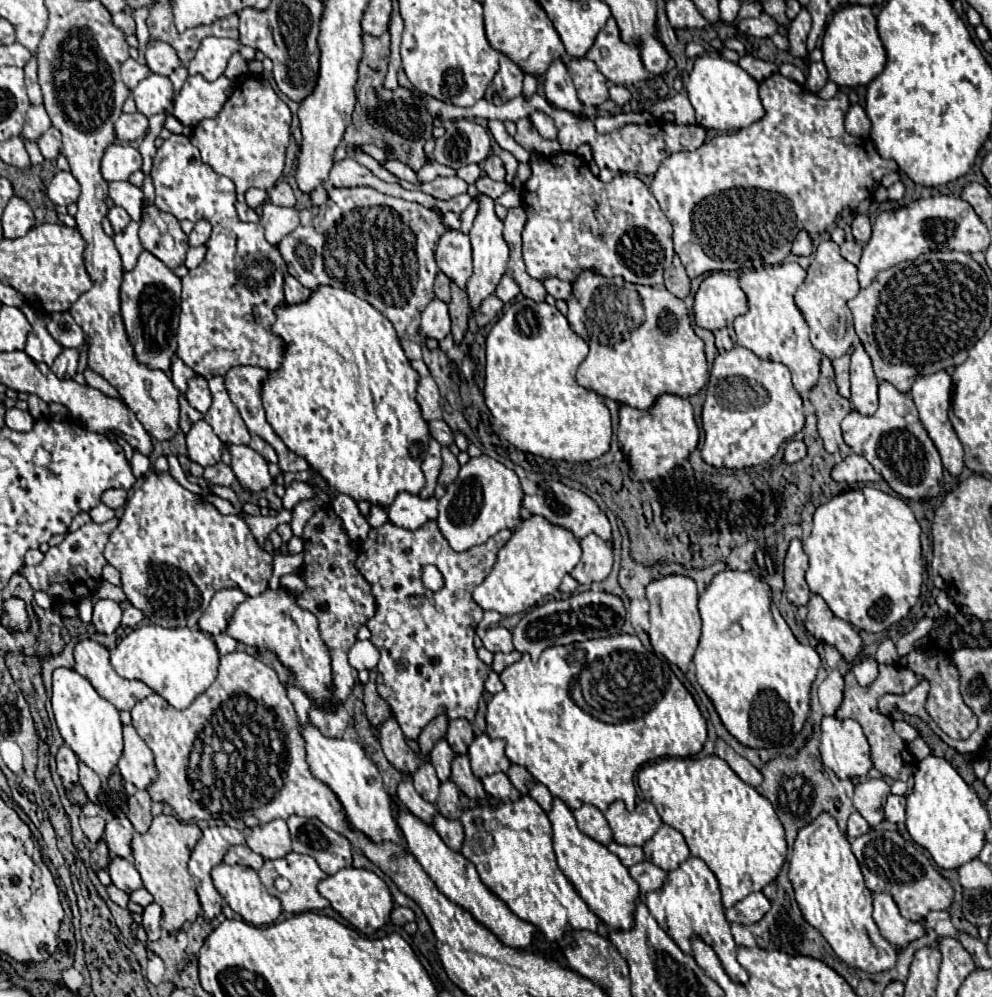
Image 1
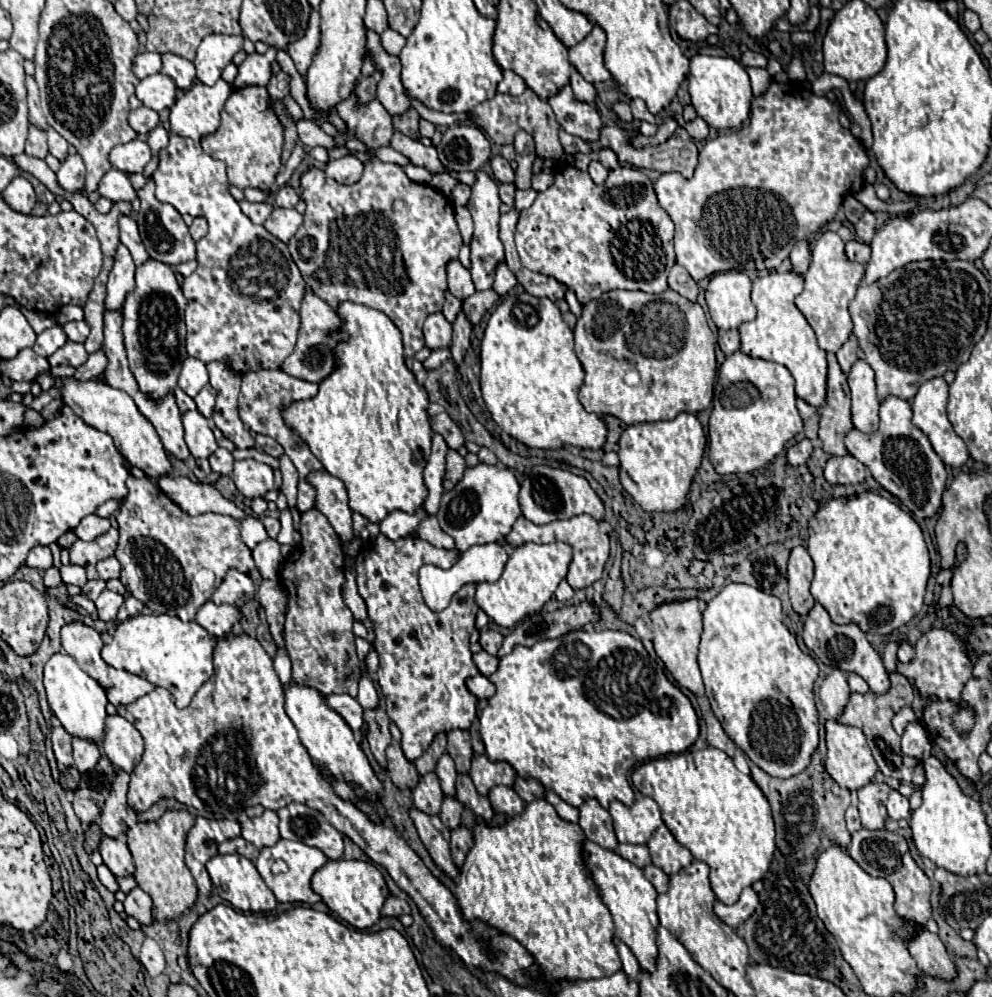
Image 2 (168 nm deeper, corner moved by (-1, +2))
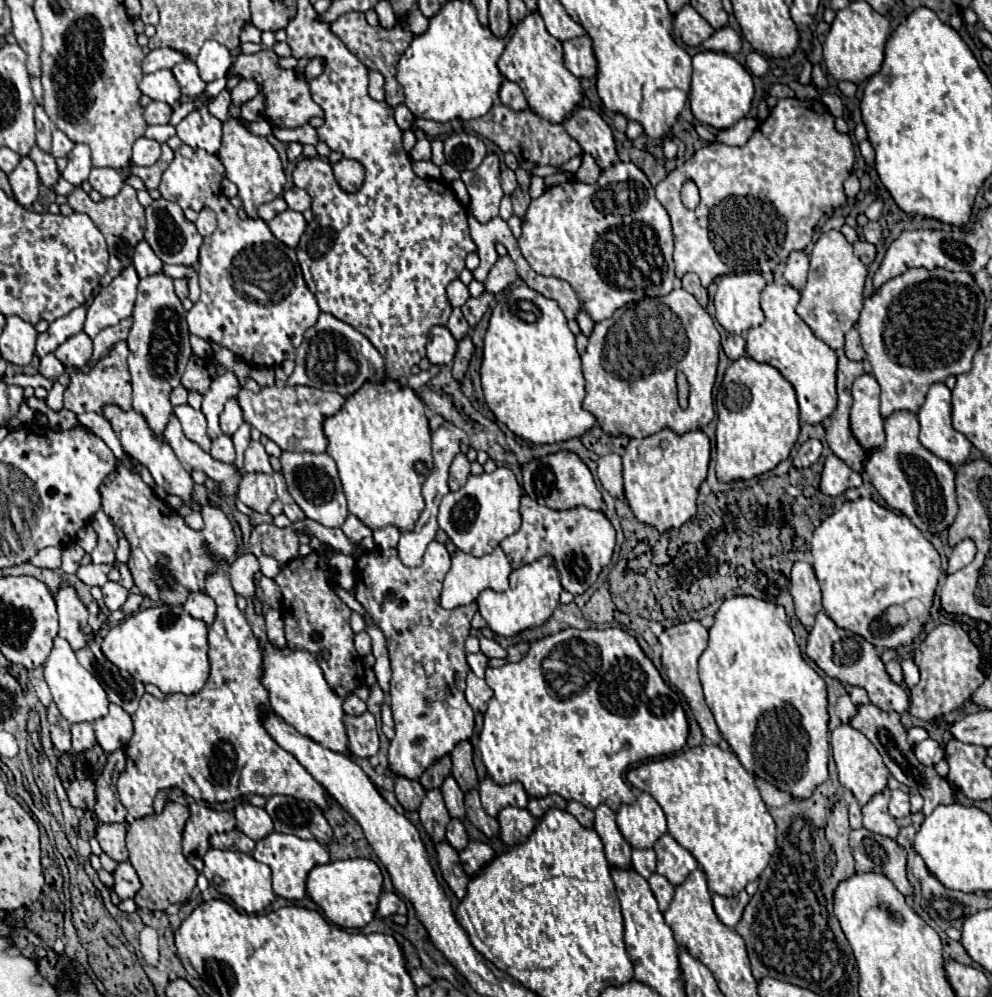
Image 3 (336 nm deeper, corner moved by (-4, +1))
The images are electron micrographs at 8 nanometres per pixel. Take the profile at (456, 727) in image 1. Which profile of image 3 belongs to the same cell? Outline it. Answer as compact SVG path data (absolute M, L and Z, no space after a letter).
M465 740L461 744L457 744L451 752L451 760L453 760L453 778L457 780L459 788L463 792L477 788L479 780L477 780L477 772L473 766L473 746Z

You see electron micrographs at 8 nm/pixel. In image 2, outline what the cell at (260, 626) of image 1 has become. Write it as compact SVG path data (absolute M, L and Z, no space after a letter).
M206 601L198 611L194 621L202 625L210 635L220 637L232 629L232 625L240 619L242 615L234 605L216 605L214 601Z

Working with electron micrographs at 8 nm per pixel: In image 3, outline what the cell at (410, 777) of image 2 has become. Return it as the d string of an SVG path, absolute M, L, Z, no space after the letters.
M405 776L395 778L395 796L405 810L417 810L425 790L417 780L405 780Z

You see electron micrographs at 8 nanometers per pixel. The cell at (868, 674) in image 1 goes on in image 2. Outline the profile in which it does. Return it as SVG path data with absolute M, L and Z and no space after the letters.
M854 673L848 675L848 685L850 685L850 691L854 691L854 693L866 693L868 691L868 683L860 675L854 675Z

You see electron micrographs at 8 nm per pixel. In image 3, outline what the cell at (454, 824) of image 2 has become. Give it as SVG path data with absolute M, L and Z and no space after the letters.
M453 818L449 822L449 828L447 828L447 842L455 848L455 850L463 850L469 842L467 838L467 832L463 828L463 822L459 818Z

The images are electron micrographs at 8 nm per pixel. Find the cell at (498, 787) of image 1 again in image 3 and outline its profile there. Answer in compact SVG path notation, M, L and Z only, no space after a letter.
M505 806L499 812L497 820L501 824L501 838L509 846L527 840L527 836L533 832L537 822L527 808L517 808L517 806Z

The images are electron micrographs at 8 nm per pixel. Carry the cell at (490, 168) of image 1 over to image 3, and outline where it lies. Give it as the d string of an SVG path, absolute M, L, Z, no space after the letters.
M505 168L503 170L503 192L509 196L515 188L517 188L517 180L515 180L515 172L511 168Z

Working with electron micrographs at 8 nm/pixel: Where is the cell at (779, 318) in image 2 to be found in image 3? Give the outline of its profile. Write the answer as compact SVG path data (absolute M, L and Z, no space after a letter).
M767 284L761 292L761 310L765 312L765 322L759 328L749 330L745 352L757 362L775 366L795 388L797 402L801 408L801 420L809 424L819 424L831 416L837 404L835 394L835 352L821 342L813 330L797 316L795 308L801 292L791 284Z

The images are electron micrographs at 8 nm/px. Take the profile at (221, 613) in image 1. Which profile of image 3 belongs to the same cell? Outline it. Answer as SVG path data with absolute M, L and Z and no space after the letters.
M241 554L231 564L231 586L235 594L243 598L251 598L255 594L255 572L259 570L259 562L253 554Z

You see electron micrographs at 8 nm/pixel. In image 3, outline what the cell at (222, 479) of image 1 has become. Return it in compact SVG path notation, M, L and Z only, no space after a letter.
M219 436L213 440L213 446L211 446L211 456L215 460L225 460L227 464L231 464L235 460L235 448L233 448L233 442L229 436Z

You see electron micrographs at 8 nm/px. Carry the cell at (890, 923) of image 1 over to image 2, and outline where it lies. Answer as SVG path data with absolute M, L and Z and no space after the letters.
M922 929L920 935L910 941L910 953L922 973L944 981L954 981L956 965L936 933Z

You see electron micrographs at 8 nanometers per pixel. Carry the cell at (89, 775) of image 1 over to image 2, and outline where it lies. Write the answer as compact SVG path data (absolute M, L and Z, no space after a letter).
M74 737L72 747L74 747L74 761L76 761L76 767L80 773L86 773L96 767L96 763L100 759L100 747L94 741Z

